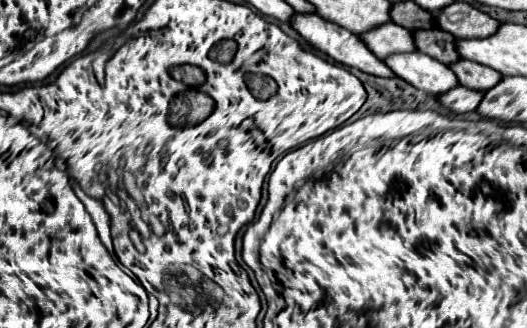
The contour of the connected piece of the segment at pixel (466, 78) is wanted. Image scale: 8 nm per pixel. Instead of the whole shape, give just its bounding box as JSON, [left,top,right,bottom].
[449,60,501,92]

